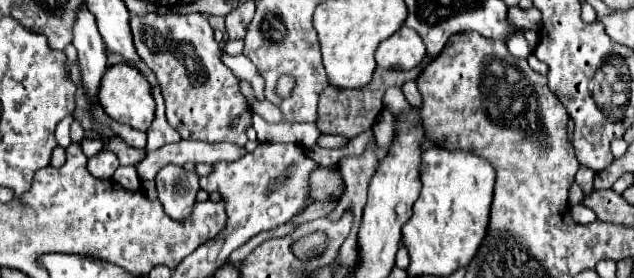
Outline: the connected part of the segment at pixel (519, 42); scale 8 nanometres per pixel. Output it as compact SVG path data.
M523 31L513 33L507 39L507 47L509 47L509 51L511 51L513 57L521 57L521 59L527 59L529 57L529 47L527 47L527 41L523 37Z

